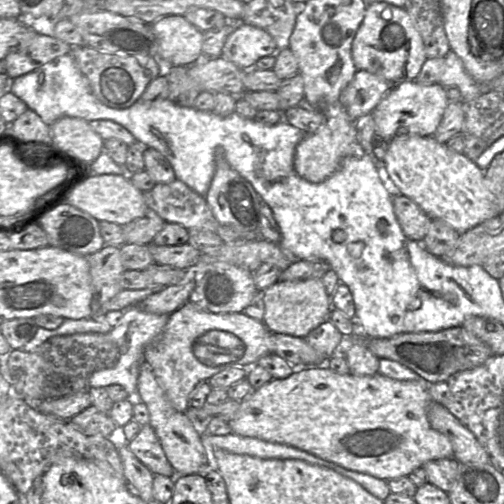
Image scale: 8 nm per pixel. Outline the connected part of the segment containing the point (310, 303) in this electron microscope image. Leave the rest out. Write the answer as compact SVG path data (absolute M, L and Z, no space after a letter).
M310 279L304 281L278 281L262 292L264 300L263 323L272 333L286 334L294 337L306 337L313 329L329 320L333 309L331 296L326 292L322 279Z

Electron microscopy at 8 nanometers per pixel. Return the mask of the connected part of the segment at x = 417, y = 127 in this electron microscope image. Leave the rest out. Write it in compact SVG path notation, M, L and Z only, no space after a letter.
M403 81L394 85L371 112L376 124L376 137L386 142L399 135L432 136L449 103L447 89L439 83L419 84Z

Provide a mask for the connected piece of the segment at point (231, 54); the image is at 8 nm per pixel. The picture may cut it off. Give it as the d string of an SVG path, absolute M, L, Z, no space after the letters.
M237 23L223 45L221 57L243 70L250 70L260 58L277 52L276 42L265 30Z

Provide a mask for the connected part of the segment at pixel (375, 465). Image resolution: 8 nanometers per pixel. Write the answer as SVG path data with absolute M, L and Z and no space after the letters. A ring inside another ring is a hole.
M326 365L300 367L286 378L273 378L245 399L231 421L232 433L294 446L349 470L386 481L408 476L427 461L453 457L450 439L431 427L427 409L432 402L427 381L397 380L377 372L359 376L338 374Z

